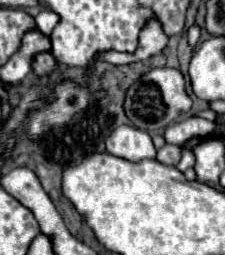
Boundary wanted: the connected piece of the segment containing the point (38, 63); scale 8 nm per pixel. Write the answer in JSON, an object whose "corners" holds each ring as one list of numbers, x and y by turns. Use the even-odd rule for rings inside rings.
{"corners":[[42,51,42,53,36,53,32,57,32,71,38,77,44,77,44,75,52,73,56,67,58,67,58,63,56,63,52,51]]}

